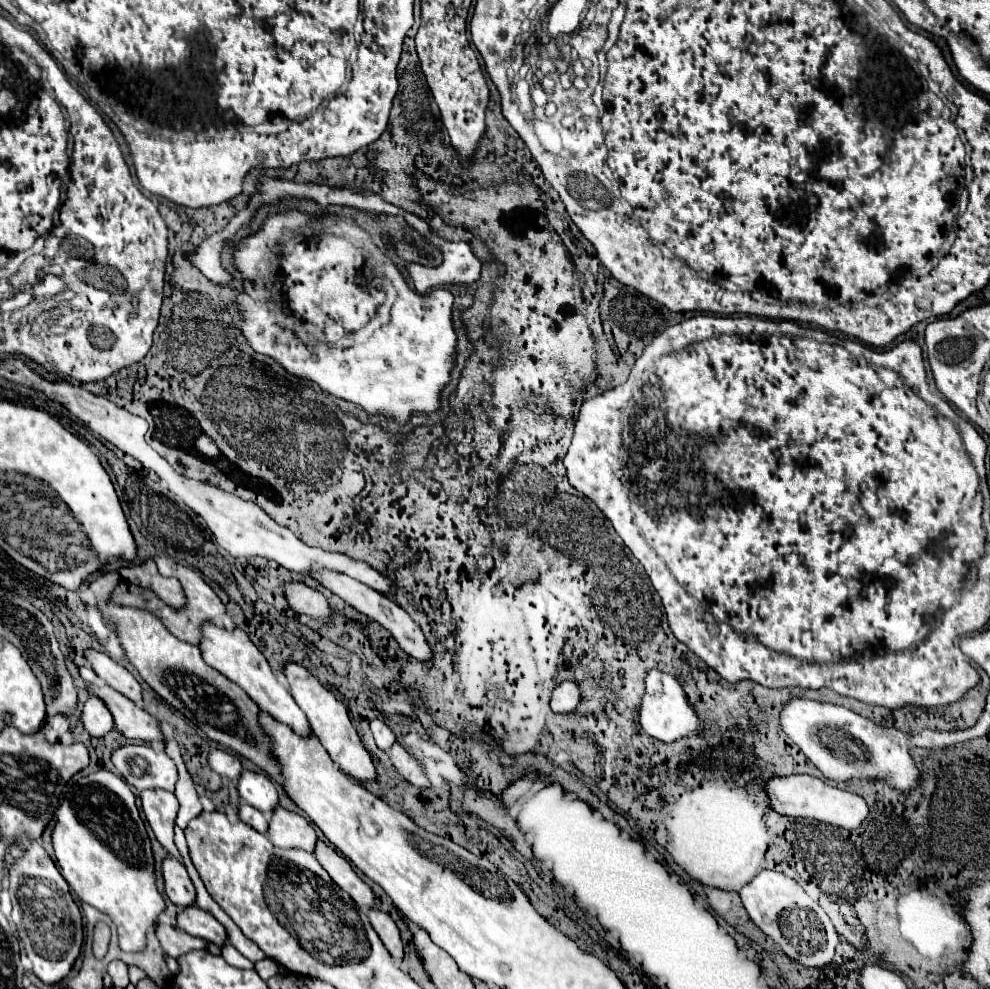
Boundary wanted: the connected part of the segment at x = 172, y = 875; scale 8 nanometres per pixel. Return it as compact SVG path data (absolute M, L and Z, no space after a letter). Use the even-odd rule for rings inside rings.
M168 857L162 863L162 875L164 875L164 887L166 887L166 895L174 905L180 907L190 907L196 903L196 891L194 885L184 869L184 865L174 859Z

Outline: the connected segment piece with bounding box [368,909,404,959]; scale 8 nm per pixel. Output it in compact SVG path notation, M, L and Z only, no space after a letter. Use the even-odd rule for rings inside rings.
M370 909L368 919L370 919L374 931L378 933L380 941L388 949L388 953L394 959L402 959L404 957L404 945L402 945L402 939L400 939L400 929L392 921L392 917L382 913L382 911L378 911L378 909Z

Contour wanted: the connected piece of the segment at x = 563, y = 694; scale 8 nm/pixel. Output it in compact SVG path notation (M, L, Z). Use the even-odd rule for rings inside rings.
M564 681L554 689L550 707L554 713L572 713L582 703L582 691L574 681Z

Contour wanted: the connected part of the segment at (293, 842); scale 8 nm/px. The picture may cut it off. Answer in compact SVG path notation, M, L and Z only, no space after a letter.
M280 805L270 817L270 829L266 837L280 849L302 849L308 853L314 853L318 841L316 831L302 815L286 811Z

